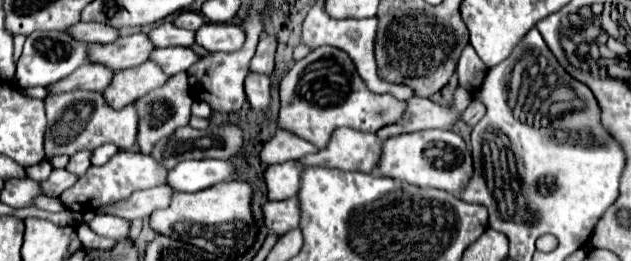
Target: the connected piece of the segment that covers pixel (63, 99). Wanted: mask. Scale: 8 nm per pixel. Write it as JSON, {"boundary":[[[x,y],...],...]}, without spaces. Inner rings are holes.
{"boundary":[[[70,90],[62,94],[48,94],[46,96],[46,118],[48,118],[48,132],[46,132],[46,160],[56,154],[72,156],[78,150],[94,150],[102,144],[116,144],[120,150],[130,150],[136,146],[138,138],[138,112],[132,106],[122,110],[114,110],[106,104],[100,92],[88,90]]]}

